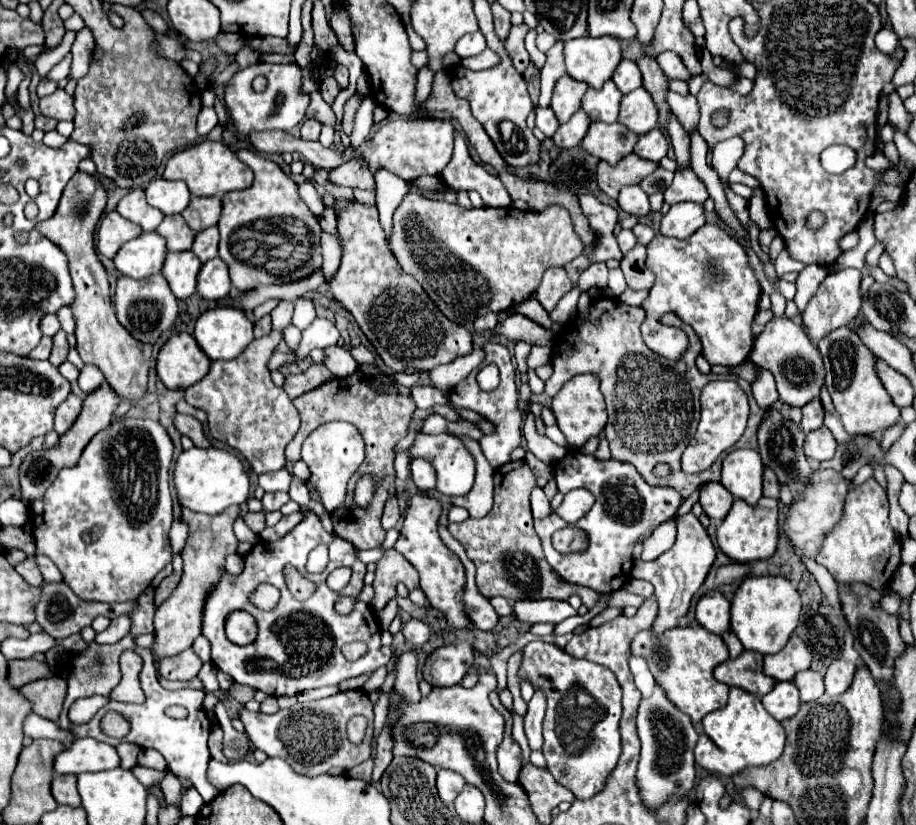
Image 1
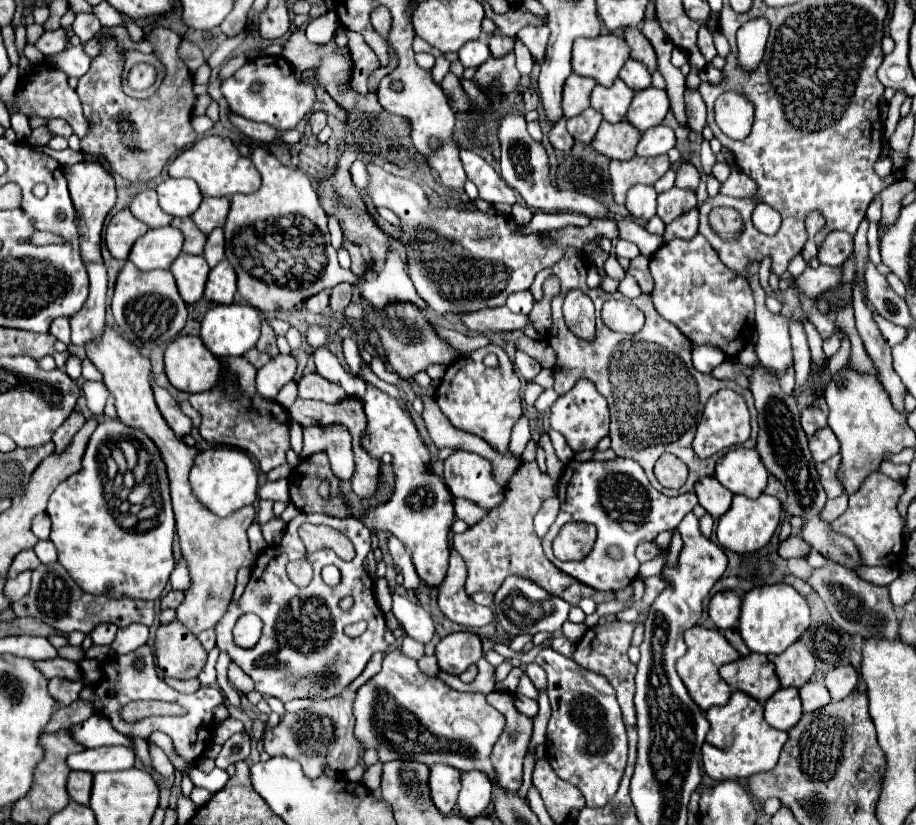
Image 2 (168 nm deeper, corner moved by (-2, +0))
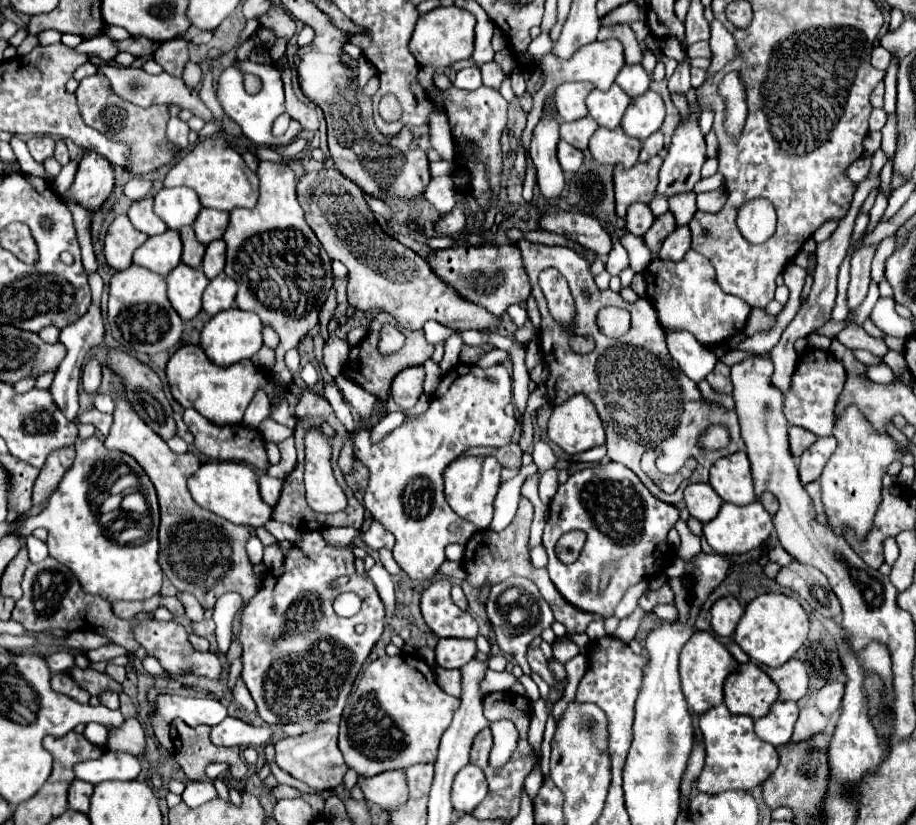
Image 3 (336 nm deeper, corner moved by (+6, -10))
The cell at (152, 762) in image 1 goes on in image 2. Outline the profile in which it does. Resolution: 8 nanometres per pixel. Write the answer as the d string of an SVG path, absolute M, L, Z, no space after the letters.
M93 714L93 716L87 718L85 722L73 724L73 726L69 728L69 732L73 732L73 740L77 740L77 744L81 744L81 746L85 746L85 748L121 744L121 746L127 746L127 748L135 750L133 742L131 742L127 736L121 736L121 734L109 724L109 720L105 720L105 716Z

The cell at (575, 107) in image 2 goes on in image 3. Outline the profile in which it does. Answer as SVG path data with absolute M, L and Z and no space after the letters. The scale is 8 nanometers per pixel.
M565 82L557 88L555 102L557 102L557 112L563 122L573 122L587 114L585 98L591 90L593 86L589 82Z

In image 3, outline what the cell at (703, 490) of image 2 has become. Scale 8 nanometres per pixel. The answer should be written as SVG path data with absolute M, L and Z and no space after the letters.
M687 484L685 504L689 514L705 524L719 514L723 500L717 498L717 492L709 484Z

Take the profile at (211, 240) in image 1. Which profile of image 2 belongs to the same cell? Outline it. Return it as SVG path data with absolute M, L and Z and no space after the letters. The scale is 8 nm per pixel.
M215 228L205 242L205 250L203 250L203 258L207 260L207 264L213 268L223 260L223 228Z

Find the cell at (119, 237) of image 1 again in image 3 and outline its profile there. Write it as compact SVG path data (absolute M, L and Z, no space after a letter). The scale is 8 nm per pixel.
M117 216L111 226L107 228L107 236L105 236L105 258L107 264L115 270L125 270L131 266L131 258L133 252L145 244L149 236L145 232L139 232L129 218Z

